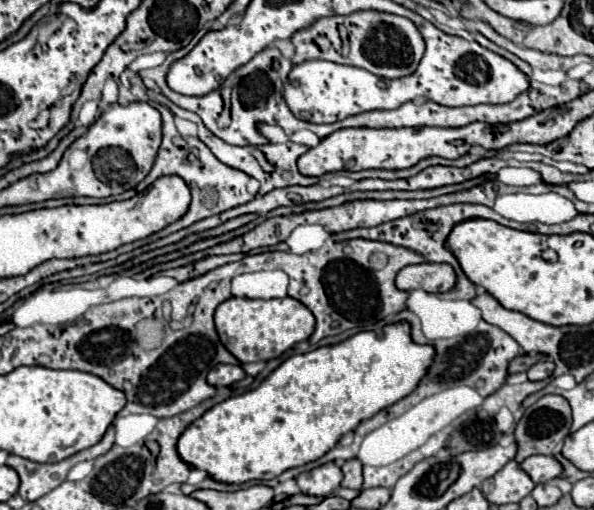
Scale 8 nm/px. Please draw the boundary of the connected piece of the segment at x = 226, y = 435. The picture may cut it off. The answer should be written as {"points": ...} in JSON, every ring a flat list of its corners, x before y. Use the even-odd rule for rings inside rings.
{"points":[[407,321,385,325,381,335,375,331,361,331,341,343,291,355,271,371,257,389,229,397,193,421,179,437,179,455,191,467,207,471,217,481,245,483,253,479,273,479,291,467,323,457,361,421,407,397,417,387,417,381,425,377,431,363,433,347,417,345,411,339,411,325]]}

